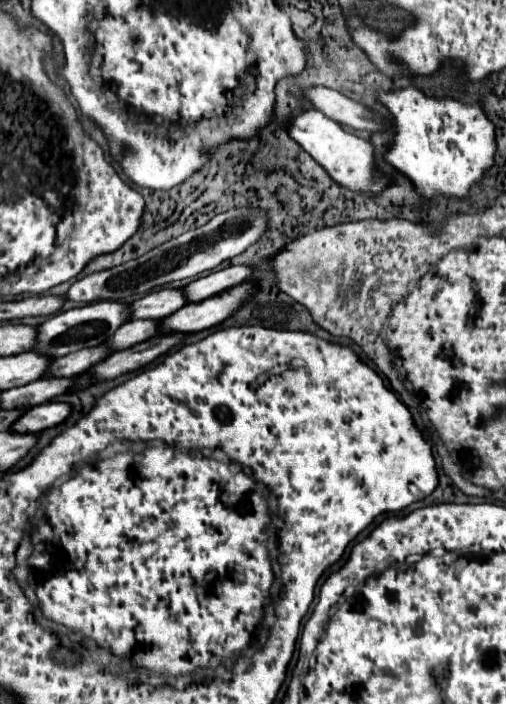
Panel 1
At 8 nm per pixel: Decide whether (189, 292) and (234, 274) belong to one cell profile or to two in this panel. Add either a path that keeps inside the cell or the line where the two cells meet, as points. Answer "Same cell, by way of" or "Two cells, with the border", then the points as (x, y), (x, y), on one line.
Same cell, by way of (213, 287)

